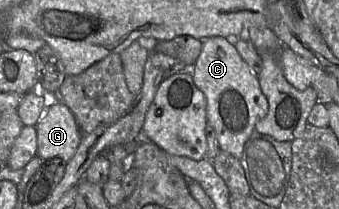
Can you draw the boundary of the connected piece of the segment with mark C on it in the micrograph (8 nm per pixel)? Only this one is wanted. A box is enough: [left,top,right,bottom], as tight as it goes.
[191,36,268,159]

